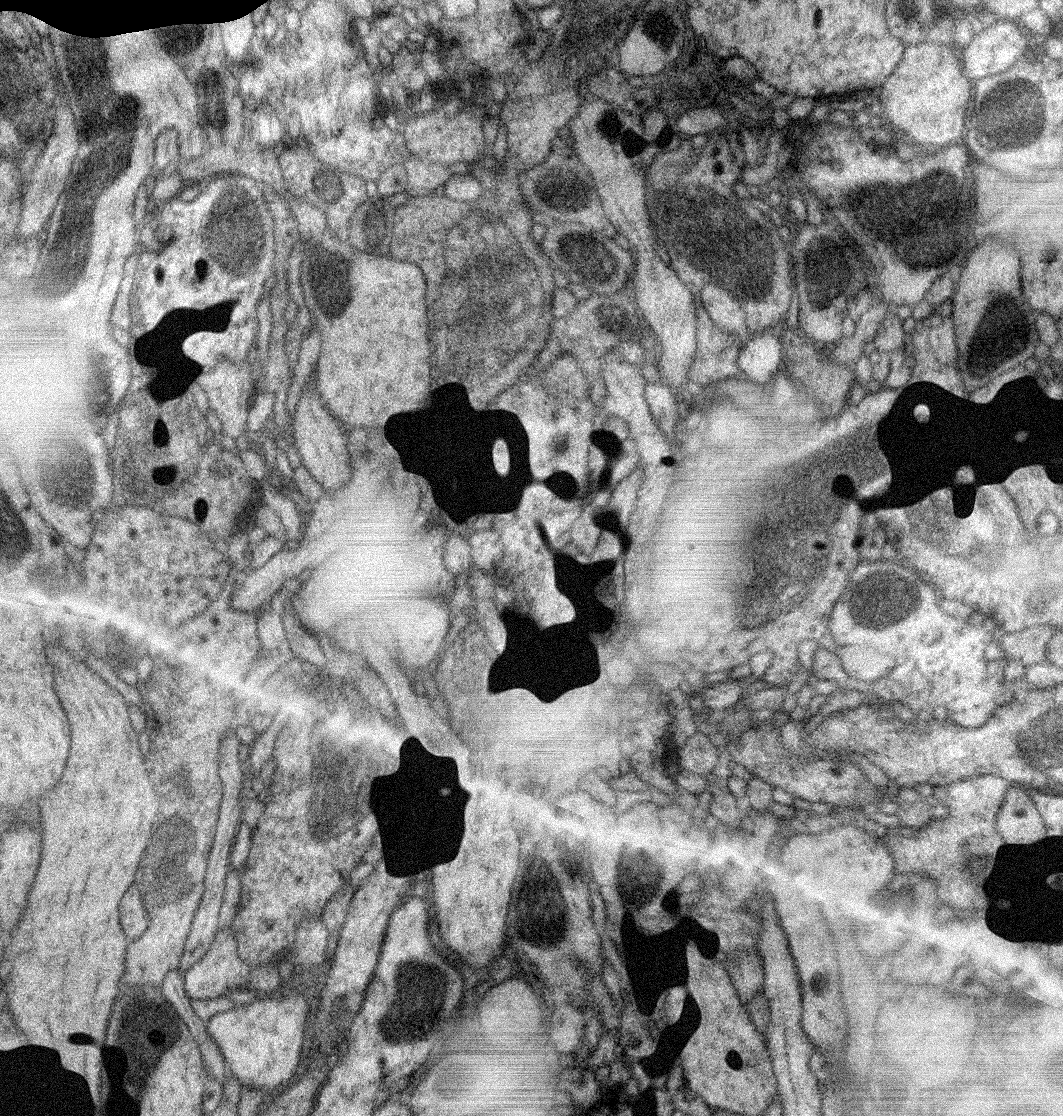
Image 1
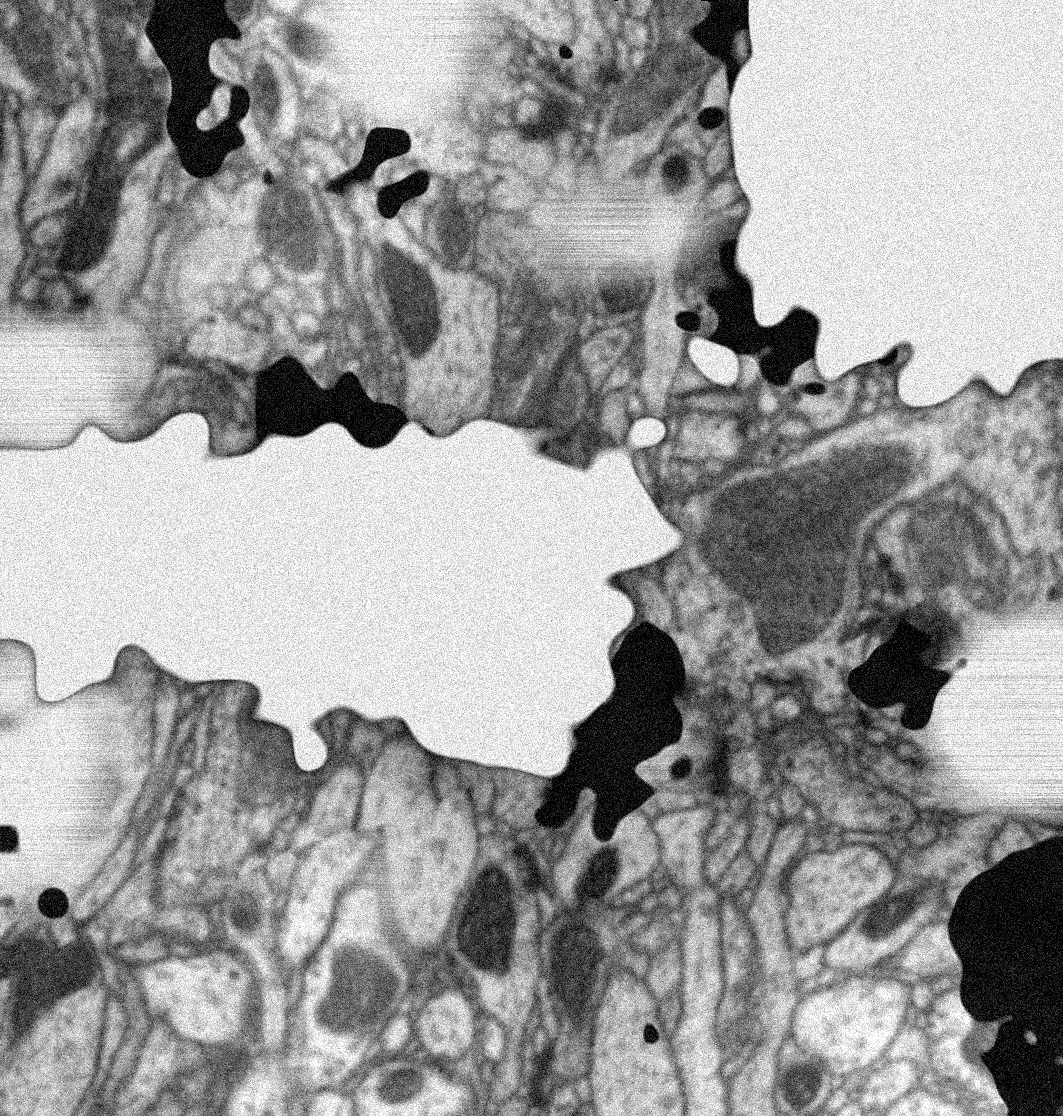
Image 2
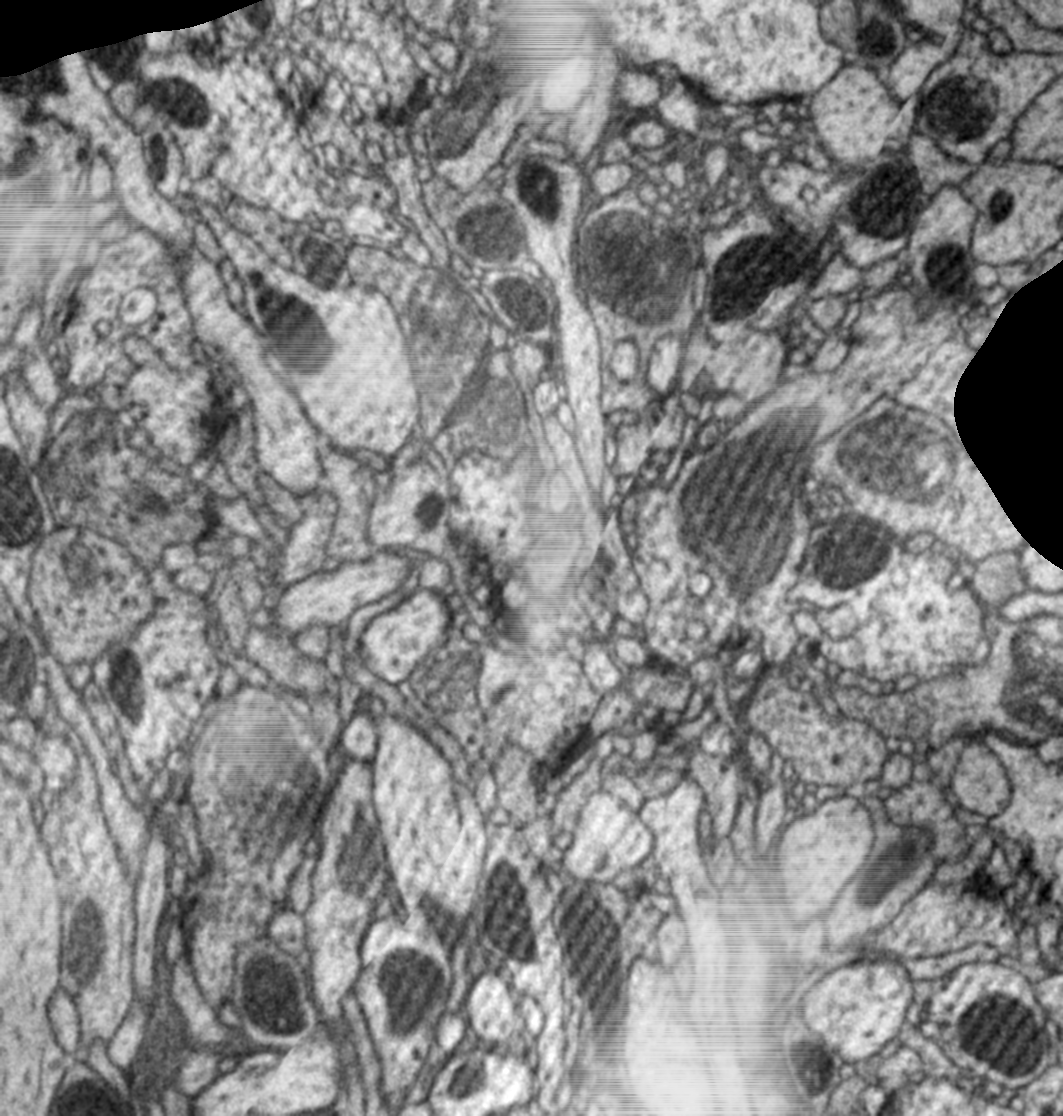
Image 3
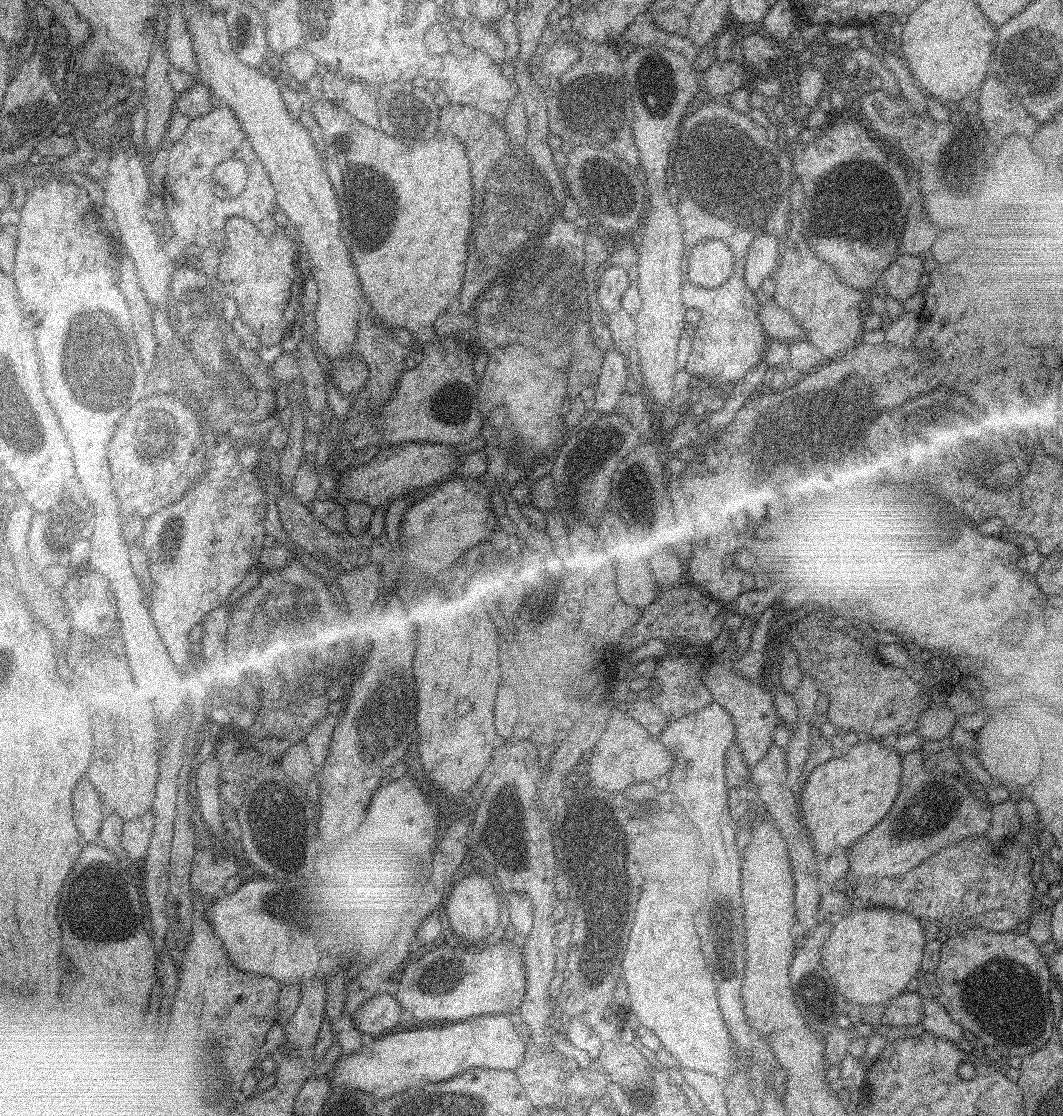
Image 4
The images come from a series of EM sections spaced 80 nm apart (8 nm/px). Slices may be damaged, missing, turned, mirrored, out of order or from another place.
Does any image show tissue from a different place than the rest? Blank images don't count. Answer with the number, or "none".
none

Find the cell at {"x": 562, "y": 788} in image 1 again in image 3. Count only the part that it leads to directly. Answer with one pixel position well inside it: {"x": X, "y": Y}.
{"x": 569, "y": 804}

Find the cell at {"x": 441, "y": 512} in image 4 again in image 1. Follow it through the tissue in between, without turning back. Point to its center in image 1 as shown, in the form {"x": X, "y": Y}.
{"x": 420, "y": 629}

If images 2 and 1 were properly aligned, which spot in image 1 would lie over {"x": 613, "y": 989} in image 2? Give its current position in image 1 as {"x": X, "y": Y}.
{"x": 693, "y": 969}

